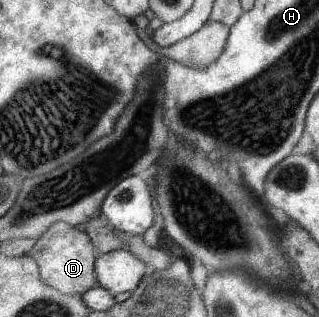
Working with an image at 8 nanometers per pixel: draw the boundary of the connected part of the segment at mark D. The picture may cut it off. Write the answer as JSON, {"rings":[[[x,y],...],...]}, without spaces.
{"rings":[[[62,221],[55,222],[41,238],[35,241],[35,246],[28,255],[37,260],[41,268],[41,278],[55,290],[62,294],[87,293],[87,290],[99,286],[97,274],[97,254],[91,244],[90,236],[82,227],[73,227]]]}

